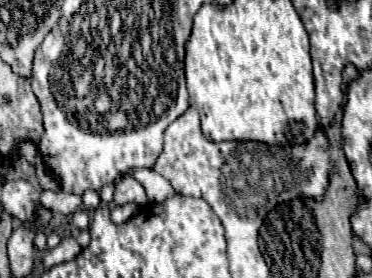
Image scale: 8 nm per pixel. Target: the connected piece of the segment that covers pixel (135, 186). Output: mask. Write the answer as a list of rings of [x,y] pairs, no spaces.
[[[127,174],[127,176],[123,176],[121,182],[115,186],[115,198],[113,198],[113,202],[115,202],[117,206],[127,204],[127,202],[135,202],[135,204],[143,206],[143,204],[145,204],[145,190],[143,190],[143,186],[141,186],[133,176]]]

